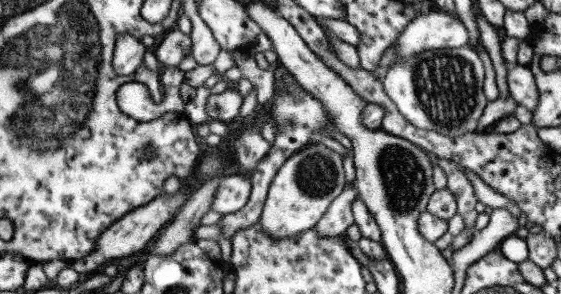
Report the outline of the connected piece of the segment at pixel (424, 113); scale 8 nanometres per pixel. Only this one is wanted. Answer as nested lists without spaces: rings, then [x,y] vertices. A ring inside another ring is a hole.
[[[468,46],[458,49],[426,50],[392,64],[380,80],[399,113],[413,126],[455,138],[478,132],[477,124],[487,102],[482,91],[485,71],[478,51]]]

